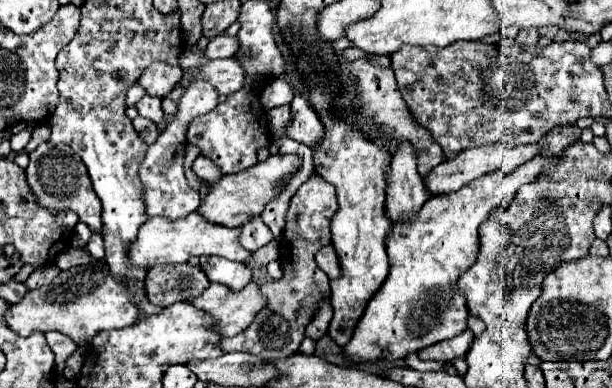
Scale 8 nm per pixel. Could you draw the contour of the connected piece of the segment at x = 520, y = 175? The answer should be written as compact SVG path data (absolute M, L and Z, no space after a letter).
M557 154L537 156L507 176L497 172L485 174L457 192L429 198L411 222L391 226L391 234L387 234L389 276L365 308L351 342L343 348L349 362L403 360L463 332L467 328L467 304L455 286L459 276L477 262L477 228L489 218L493 208L509 206L519 186L535 182L543 170L555 164L559 164Z

